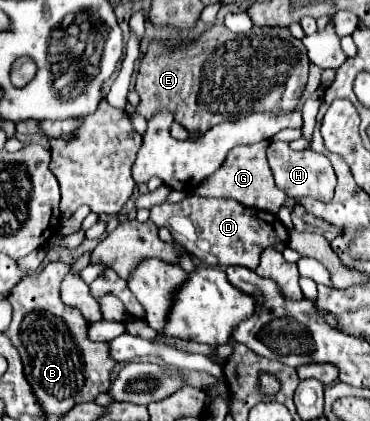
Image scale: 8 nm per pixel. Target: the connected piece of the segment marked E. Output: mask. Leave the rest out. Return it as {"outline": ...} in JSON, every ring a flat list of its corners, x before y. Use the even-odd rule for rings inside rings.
{"outline":[[214,25,210,27,200,39,196,39,192,45,186,45,186,47,180,47,180,49,168,49,166,45,156,45,152,43,146,51,146,57,142,59,140,67,138,67,138,75,136,75,136,91,140,95,140,105,136,107,136,113,140,113,146,121,154,117,156,111,164,111,168,109,176,123,180,123,186,131,208,131,212,129,216,123,222,123,222,121,234,121,234,119,240,119,244,117,246,113,250,111,272,111,272,113,288,113,288,111,294,111,298,101,300,101,300,95,306,87,306,79,308,79,308,67,310,67,310,61,308,61,308,55,306,55,306,47,302,45,300,39,294,39,290,35,290,31,286,27,252,27,246,35,236,35,232,33,230,29,226,29,224,25]]}

